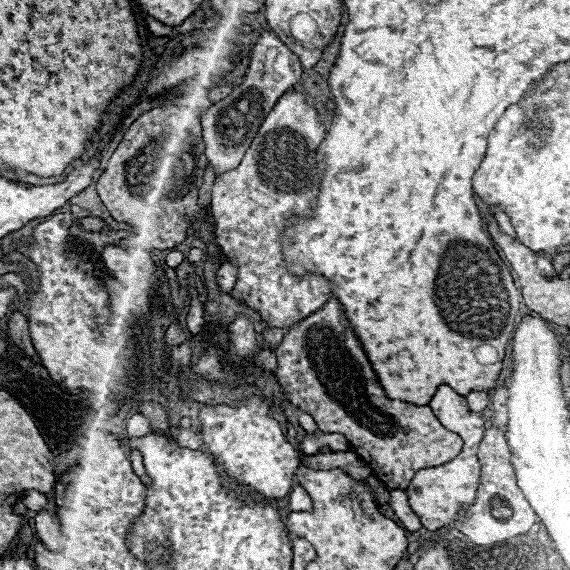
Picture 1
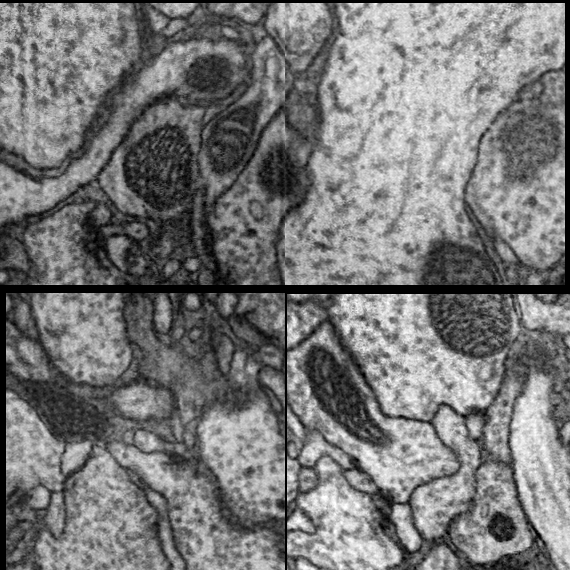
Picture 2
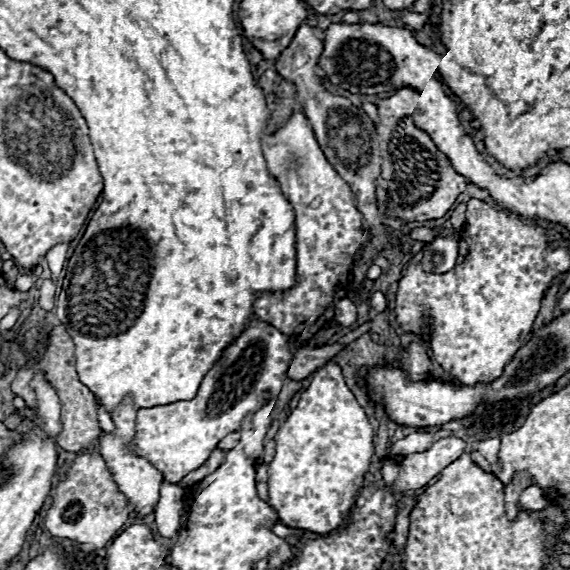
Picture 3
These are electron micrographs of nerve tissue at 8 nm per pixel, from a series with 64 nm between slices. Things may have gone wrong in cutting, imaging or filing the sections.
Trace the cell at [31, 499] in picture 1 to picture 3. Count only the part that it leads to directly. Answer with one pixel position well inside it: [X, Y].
[533, 499]

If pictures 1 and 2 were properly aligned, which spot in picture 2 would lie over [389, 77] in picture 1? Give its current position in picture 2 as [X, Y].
[380, 87]

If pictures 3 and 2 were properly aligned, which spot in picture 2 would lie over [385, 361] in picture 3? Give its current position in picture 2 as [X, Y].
[183, 359]

